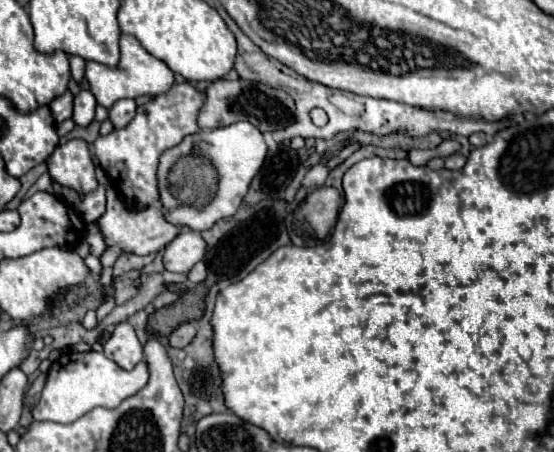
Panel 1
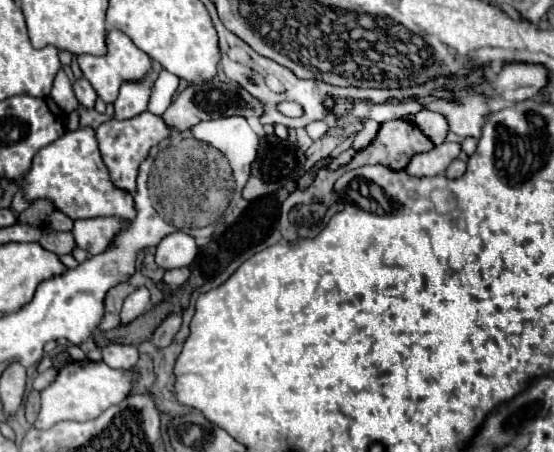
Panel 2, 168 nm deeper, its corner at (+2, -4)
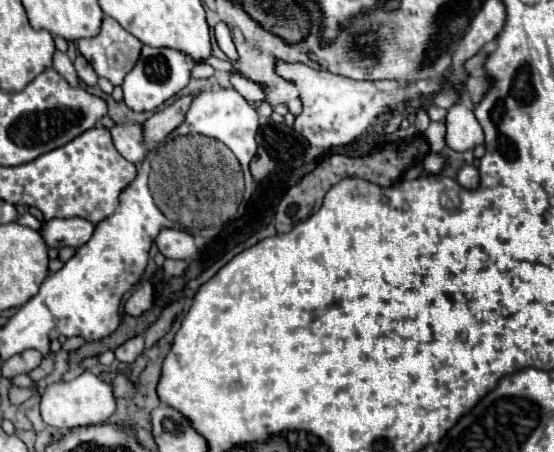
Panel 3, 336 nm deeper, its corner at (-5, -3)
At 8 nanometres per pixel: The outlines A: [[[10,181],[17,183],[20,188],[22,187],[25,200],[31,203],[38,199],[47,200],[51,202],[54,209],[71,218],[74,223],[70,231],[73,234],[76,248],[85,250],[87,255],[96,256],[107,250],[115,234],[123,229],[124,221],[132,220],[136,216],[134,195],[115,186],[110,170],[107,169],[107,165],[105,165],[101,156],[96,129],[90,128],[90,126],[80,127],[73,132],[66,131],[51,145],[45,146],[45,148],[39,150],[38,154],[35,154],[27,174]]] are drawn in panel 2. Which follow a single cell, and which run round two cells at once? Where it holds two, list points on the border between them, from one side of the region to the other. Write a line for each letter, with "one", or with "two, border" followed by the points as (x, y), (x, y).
A: two, border (73, 220), (97, 216), (117, 216), (123, 221)

